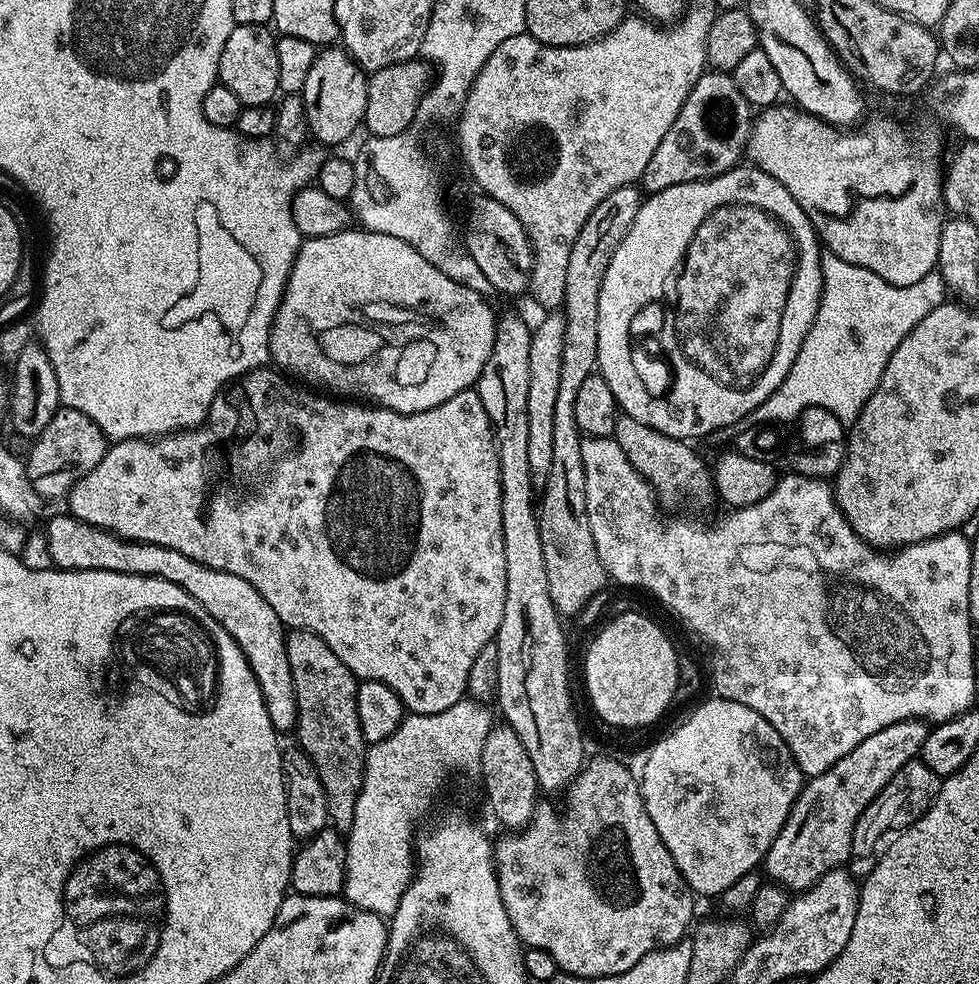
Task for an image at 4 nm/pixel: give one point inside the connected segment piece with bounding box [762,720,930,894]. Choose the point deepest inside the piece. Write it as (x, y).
(817, 836)

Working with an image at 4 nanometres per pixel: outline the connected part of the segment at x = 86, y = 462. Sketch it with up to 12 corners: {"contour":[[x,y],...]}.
{"contour":[[61,407],[33,439],[28,477],[67,497],[109,449],[86,414]]}

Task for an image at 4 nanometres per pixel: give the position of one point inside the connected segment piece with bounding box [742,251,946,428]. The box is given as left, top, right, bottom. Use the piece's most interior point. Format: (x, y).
(861, 318)

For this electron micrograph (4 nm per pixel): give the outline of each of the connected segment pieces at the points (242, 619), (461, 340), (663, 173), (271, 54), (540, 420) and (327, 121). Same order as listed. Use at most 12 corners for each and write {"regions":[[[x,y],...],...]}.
{"regions":[[[63,514],[53,565],[157,576],[238,642],[277,733],[298,698],[286,626],[238,574]],[[309,236],[268,339],[402,414],[479,380],[498,312],[402,238]],[[705,70],[639,183],[648,194],[729,172],[754,109]],[[237,24],[218,80],[241,105],[271,105],[280,87],[273,29]],[[552,310],[530,338],[528,456],[542,490],[554,451],[564,313]],[[321,47],[302,93],[311,139],[361,131],[368,76],[343,47]]]}

